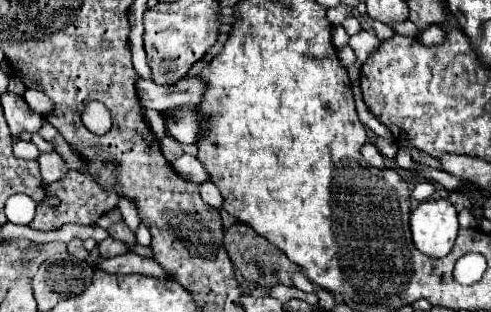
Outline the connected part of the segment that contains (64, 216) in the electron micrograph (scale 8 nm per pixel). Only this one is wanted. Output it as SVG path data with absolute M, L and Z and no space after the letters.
M85 166L85 170L83 170L83 174L77 172L77 170L69 170L69 172L65 174L65 178L49 184L49 186L47 186L47 196L57 196L57 198L61 200L61 204L55 206L55 208L53 208L53 206L39 204L37 210L35 210L35 218L33 218L31 224L29 224L29 228L33 228L33 230L59 230L61 226L65 226L65 224L69 224L69 222L93 226L93 224L99 220L99 216L103 216L105 212L113 210L113 208L115 208L115 200L119 200L119 198L115 198L117 194L115 194L113 190L101 190L101 188L95 184L95 180L93 180L93 178L89 176L89 172L87 172L87 166Z

